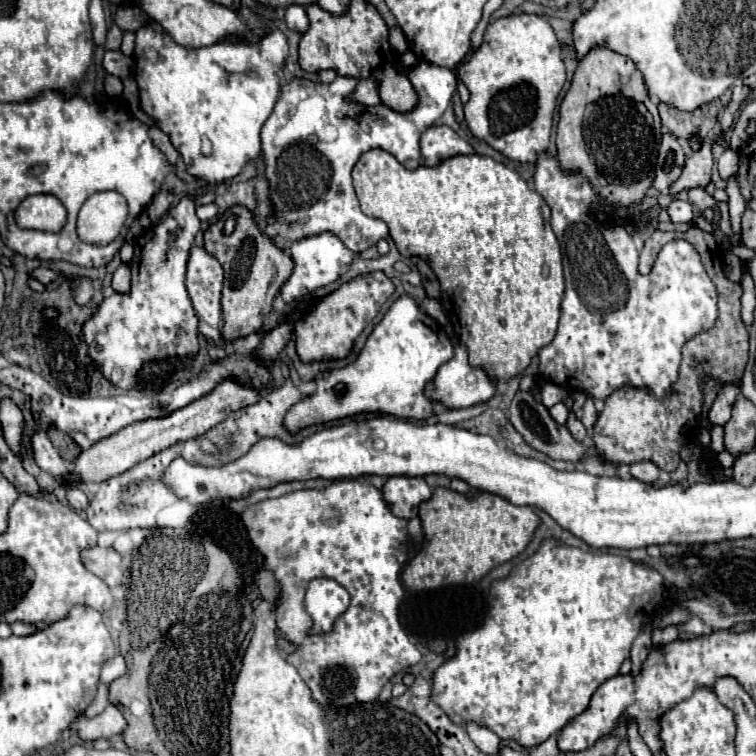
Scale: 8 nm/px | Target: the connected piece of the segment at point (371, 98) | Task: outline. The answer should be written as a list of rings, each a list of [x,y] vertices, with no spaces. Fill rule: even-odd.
[[[362,78],[352,98],[356,102],[366,104],[366,106],[380,104],[380,94],[378,94],[378,82],[376,82],[376,78]]]

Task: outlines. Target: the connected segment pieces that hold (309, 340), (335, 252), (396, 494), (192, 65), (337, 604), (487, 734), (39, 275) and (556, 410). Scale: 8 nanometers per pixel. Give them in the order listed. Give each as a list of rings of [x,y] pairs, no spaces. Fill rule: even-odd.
[[[370,272],[350,280],[348,284],[342,284],[338,290],[324,296],[306,314],[304,320],[296,322],[294,336],[296,336],[296,350],[300,360],[308,364],[308,362],[346,358],[354,348],[354,340],[372,322],[372,318],[378,314],[382,304],[394,294],[394,290],[396,288],[392,280],[384,272]]]
[[[322,232],[322,234],[316,234],[316,236],[294,242],[292,248],[290,248],[290,258],[294,262],[294,272],[280,290],[280,296],[286,304],[290,304],[294,300],[300,300],[306,294],[314,292],[316,288],[326,286],[326,284],[338,280],[342,274],[346,274],[348,266],[354,260],[354,252],[348,250],[338,236],[334,236],[330,232]]]
[[[390,476],[382,488],[382,494],[392,514],[404,520],[418,516],[418,506],[432,496],[424,478],[410,476]]]
[[[150,26],[136,30],[136,50],[134,50],[134,78],[140,90],[142,110],[156,118],[158,128],[164,130],[174,148],[182,154],[188,172],[192,176],[204,178],[210,184],[230,180],[242,172],[244,164],[260,156],[260,128],[264,126],[266,118],[270,116],[278,92],[280,80],[278,72],[284,66],[288,56],[288,40],[282,32],[272,32],[260,40],[248,40],[242,44],[220,42],[208,48],[190,50],[172,42],[172,38],[164,32],[156,32]],[[202,138],[212,142],[212,154],[202,154]]]
[[[316,578],[308,584],[304,596],[304,608],[312,618],[310,634],[326,634],[334,622],[348,610],[348,590],[332,578]]]
[[[466,722],[464,724],[468,736],[472,738],[472,742],[486,754],[496,754],[498,752],[498,744],[502,742],[492,730],[488,730],[486,726],[480,726],[476,722]]]
[[[36,268],[36,270],[32,272],[32,276],[34,276],[36,280],[40,280],[42,284],[50,284],[50,282],[54,282],[54,280],[58,278],[58,274],[56,274],[54,270],[50,270],[50,268]]]
[[[564,402],[554,404],[554,406],[550,408],[550,416],[552,416],[558,424],[566,424],[566,420],[568,420],[568,408],[566,408],[566,404],[564,404]]]

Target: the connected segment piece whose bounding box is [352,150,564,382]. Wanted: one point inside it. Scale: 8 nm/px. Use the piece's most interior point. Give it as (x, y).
(485, 233)

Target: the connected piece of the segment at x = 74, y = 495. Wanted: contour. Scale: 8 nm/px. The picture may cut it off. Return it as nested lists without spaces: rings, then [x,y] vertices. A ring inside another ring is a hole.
[[[70,488],[66,498],[74,510],[86,510],[86,506],[88,506],[88,498],[80,488]]]

